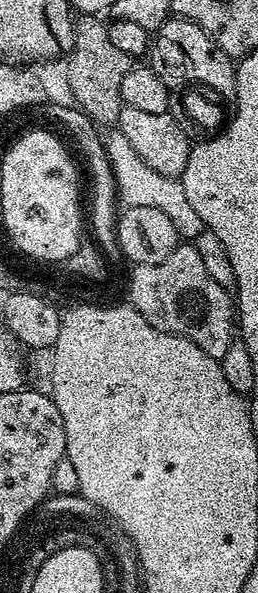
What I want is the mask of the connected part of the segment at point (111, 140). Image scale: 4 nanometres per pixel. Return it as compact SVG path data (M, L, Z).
M107 133L104 137L105 149L114 176L117 200L126 207L156 207L156 211L164 211L164 215L172 219L172 227L176 227L179 238L193 239L200 236L204 232L202 220L196 211L192 211L192 203L188 203L188 195L184 195L181 180L160 175L160 171L152 171L152 167L148 167L148 163L144 163L144 159L132 151L132 143L128 143L122 133Z

